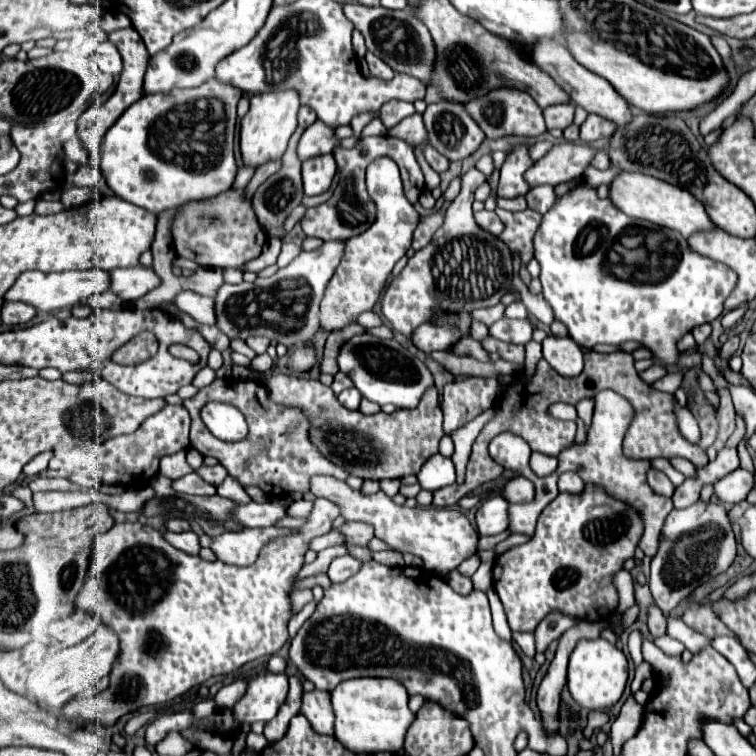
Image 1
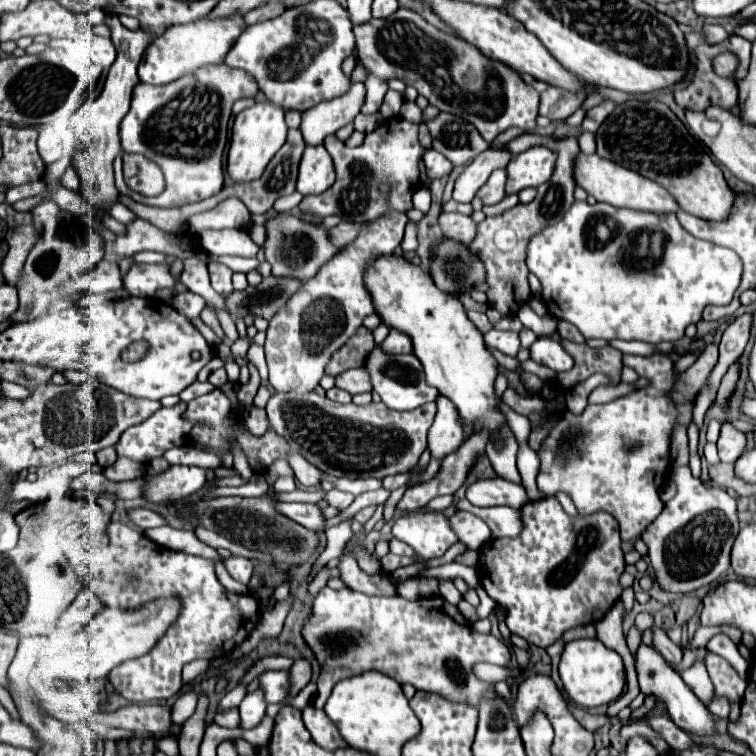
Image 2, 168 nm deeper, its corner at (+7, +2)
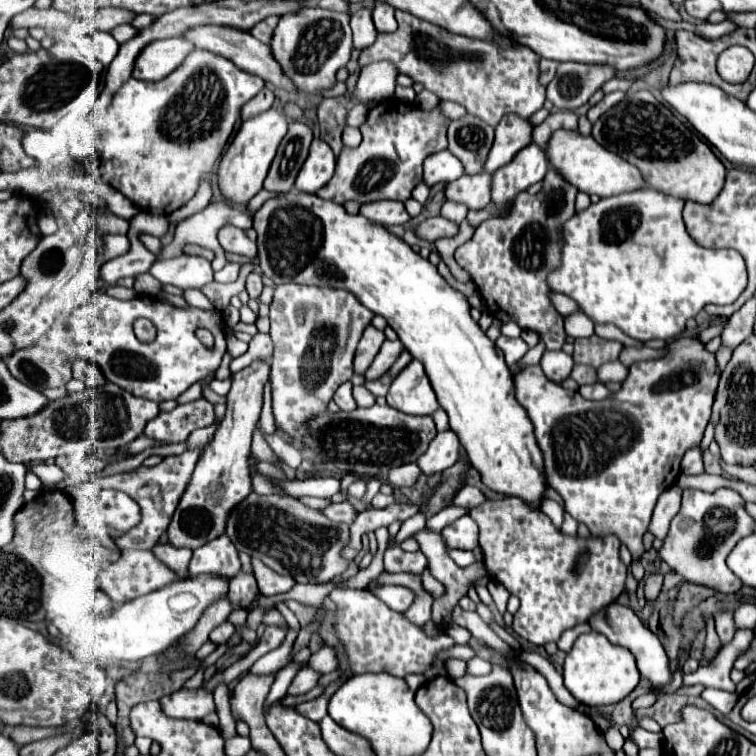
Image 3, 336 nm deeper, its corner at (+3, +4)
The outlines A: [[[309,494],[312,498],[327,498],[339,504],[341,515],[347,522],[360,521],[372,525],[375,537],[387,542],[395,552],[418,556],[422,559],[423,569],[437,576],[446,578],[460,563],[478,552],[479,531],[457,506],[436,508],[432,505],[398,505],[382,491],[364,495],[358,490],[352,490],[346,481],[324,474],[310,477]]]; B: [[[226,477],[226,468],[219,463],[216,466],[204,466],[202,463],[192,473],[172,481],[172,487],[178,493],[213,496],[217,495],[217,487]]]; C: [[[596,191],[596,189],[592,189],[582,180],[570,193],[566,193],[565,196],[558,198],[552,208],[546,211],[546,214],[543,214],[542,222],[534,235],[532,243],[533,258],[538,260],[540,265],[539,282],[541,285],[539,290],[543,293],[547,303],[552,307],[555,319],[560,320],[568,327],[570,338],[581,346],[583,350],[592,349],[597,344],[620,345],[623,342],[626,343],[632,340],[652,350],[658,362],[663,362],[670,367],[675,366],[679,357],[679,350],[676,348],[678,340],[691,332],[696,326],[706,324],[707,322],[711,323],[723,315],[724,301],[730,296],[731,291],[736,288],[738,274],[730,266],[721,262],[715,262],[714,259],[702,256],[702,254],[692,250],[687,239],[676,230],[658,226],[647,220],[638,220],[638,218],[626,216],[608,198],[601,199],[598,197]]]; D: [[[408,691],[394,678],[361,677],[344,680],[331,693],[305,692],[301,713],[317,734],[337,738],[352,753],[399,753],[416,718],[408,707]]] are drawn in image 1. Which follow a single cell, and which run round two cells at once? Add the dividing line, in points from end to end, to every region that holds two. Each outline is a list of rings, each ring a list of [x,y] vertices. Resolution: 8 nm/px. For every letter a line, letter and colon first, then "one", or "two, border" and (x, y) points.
A: one
B: two, border (194, 470), (197, 475), (216, 487)
C: one
D: two, border (331, 693), (330, 705), (334, 715), (334, 736)

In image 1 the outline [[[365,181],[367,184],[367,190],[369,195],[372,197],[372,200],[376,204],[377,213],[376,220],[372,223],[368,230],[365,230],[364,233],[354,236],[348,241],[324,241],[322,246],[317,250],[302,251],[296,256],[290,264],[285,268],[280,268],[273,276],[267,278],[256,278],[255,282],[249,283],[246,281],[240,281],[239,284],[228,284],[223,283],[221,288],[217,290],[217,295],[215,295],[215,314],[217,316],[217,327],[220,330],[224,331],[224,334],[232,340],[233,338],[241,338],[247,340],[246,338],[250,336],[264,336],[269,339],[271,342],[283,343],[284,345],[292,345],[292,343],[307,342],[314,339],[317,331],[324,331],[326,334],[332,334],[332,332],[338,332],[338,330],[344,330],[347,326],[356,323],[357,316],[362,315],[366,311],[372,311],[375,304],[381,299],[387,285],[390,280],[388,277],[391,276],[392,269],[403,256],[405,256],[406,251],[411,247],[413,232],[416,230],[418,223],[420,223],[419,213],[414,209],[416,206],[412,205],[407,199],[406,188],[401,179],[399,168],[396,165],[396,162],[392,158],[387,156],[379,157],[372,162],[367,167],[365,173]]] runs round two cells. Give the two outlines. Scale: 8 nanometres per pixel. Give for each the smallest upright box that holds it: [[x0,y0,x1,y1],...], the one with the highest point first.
[[319,157,420,334],[215,241,345,345]]

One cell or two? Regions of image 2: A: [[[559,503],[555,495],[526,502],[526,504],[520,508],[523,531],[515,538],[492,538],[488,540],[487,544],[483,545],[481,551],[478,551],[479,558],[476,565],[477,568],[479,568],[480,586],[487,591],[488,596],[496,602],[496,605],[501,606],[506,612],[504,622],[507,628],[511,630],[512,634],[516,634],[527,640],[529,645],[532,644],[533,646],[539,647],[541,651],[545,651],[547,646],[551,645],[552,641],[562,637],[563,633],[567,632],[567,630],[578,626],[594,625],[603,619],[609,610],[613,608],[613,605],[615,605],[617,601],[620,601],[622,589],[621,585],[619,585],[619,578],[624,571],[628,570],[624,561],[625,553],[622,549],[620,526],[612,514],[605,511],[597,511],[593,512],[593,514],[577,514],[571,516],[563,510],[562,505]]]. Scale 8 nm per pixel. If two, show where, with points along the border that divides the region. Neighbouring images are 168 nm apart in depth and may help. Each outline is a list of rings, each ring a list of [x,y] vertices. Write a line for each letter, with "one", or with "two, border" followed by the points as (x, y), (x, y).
A: one

